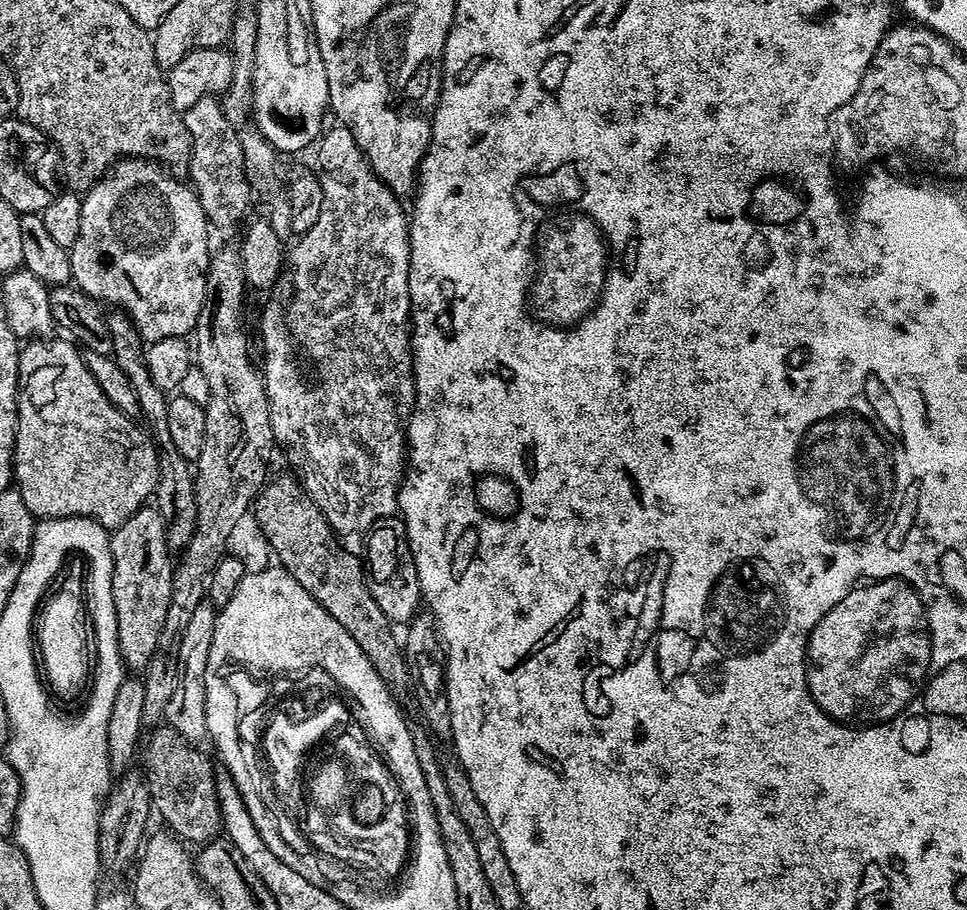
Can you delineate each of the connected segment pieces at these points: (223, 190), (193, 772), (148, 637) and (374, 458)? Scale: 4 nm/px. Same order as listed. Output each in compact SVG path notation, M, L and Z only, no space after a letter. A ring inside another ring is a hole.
M215 96L198 98L194 106L190 106L182 114L184 125L190 134L192 143L191 187L204 211L204 217L209 225L228 228L243 218L248 210L248 203L254 197L254 189L244 176L244 159L240 134L230 126L230 118L226 118L224 105Z
M156 726L151 729L150 734L152 737L149 740L147 737L142 748L142 773L148 784L151 807L155 815L160 815L169 824L167 827L189 845L203 846L208 841L217 839L222 825L216 798L217 769L212 768L213 757L199 752L196 749L199 747L193 746L173 728Z
M155 507L139 508L130 519L122 522L120 527L111 533L112 546L112 584L111 596L114 598L116 611L116 629L118 630L118 650L120 660L125 669L132 674L143 673L150 662L151 655L162 634L162 626L166 622L166 609L170 607L170 590L172 589L173 561L168 561L170 551L164 537L163 519Z
M331 126L323 129L322 135L318 140L318 149L320 148L320 160L324 163L324 169L319 169L318 175L322 182L322 214L318 218L318 222L314 222L314 226L310 226L308 232L303 233L299 237L300 240L293 248L290 248L290 272L292 268L292 301L288 304L288 312L292 315L292 328L296 331L296 336L300 339L300 344L304 347L306 355L312 359L312 364L316 367L316 376L320 380L316 380L313 384L307 384L304 381L304 372L300 369L300 364L296 361L296 348L292 345L292 328L288 325L288 316L284 313L284 308L280 304L268 304L264 308L264 313L260 316L260 340L264 343L264 364L262 363L262 375L264 377L264 389L268 395L268 409L270 410L270 422L272 423L272 435L277 445L285 444L288 447L288 452L292 455L292 460L296 463L296 468L301 472L304 491L308 493L308 497L316 503L322 510L322 514L328 520L328 525L332 527L332 531L337 534L345 534L344 532L361 532L367 533L376 521L381 520L383 516L393 515L397 511L398 501L400 499L400 486L402 477L406 471L406 421L412 414L412 404L416 400L416 387L414 386L414 376L412 374L412 342L410 339L410 313L412 310L412 303L410 302L410 290L408 289L408 263L410 262L410 250L408 249L408 226L410 223L409 217L406 215L406 208L403 208L401 201L393 195L393 193L386 187L379 178L376 177L376 172L370 165L368 160L364 157L363 150L358 146L358 142L354 138L352 129L347 126L339 126L340 128L331 128Z

